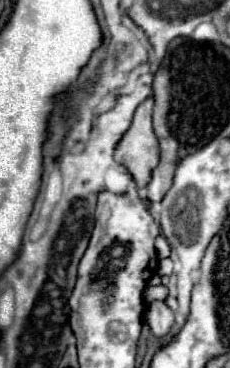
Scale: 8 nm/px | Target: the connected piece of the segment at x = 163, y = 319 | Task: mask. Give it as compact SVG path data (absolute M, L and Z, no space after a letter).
M153 301L153 303L149 303L145 317L147 317L147 323L149 323L149 327L151 327L151 333L153 333L157 339L165 337L165 335L171 331L173 323L175 323L173 311L171 311L163 301Z

